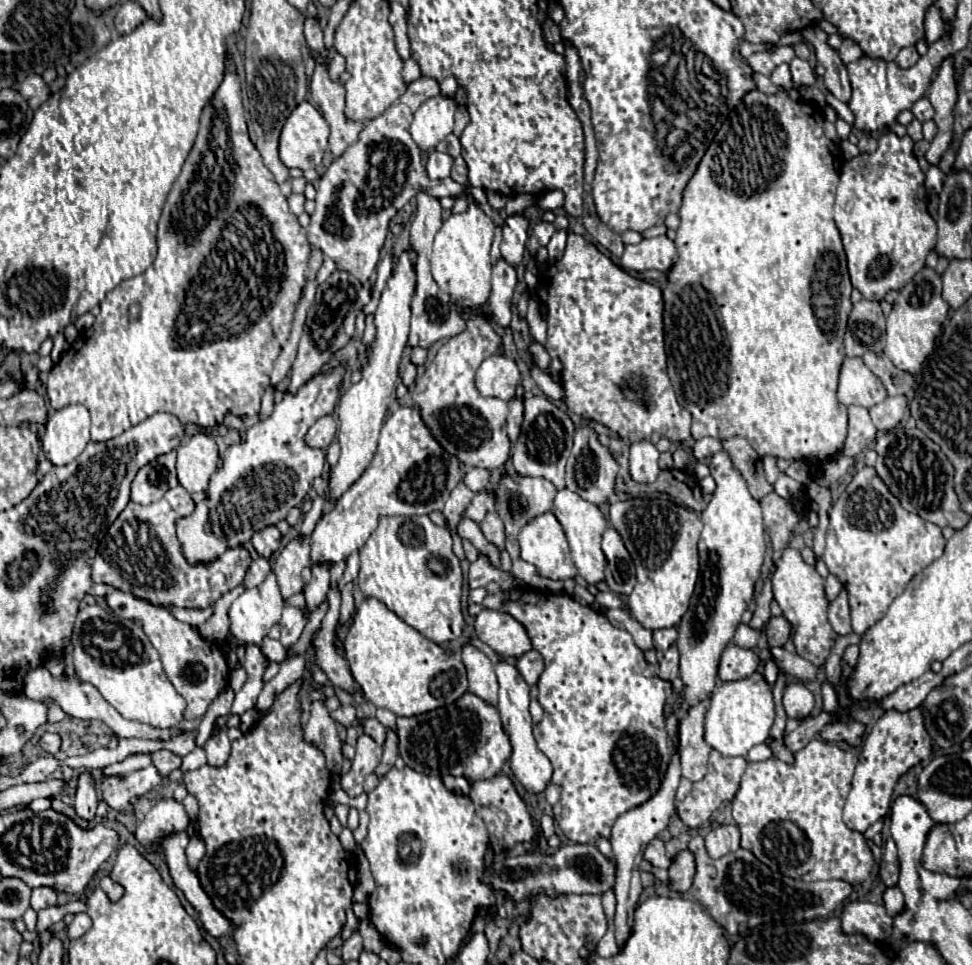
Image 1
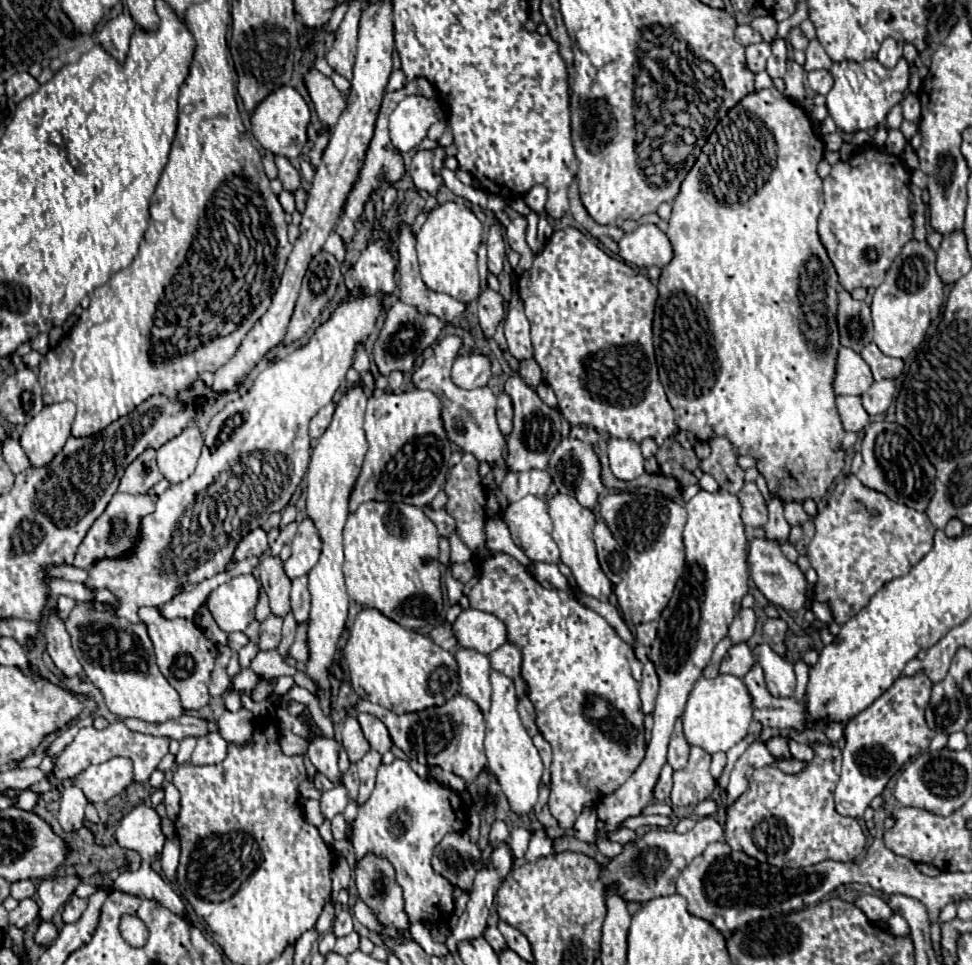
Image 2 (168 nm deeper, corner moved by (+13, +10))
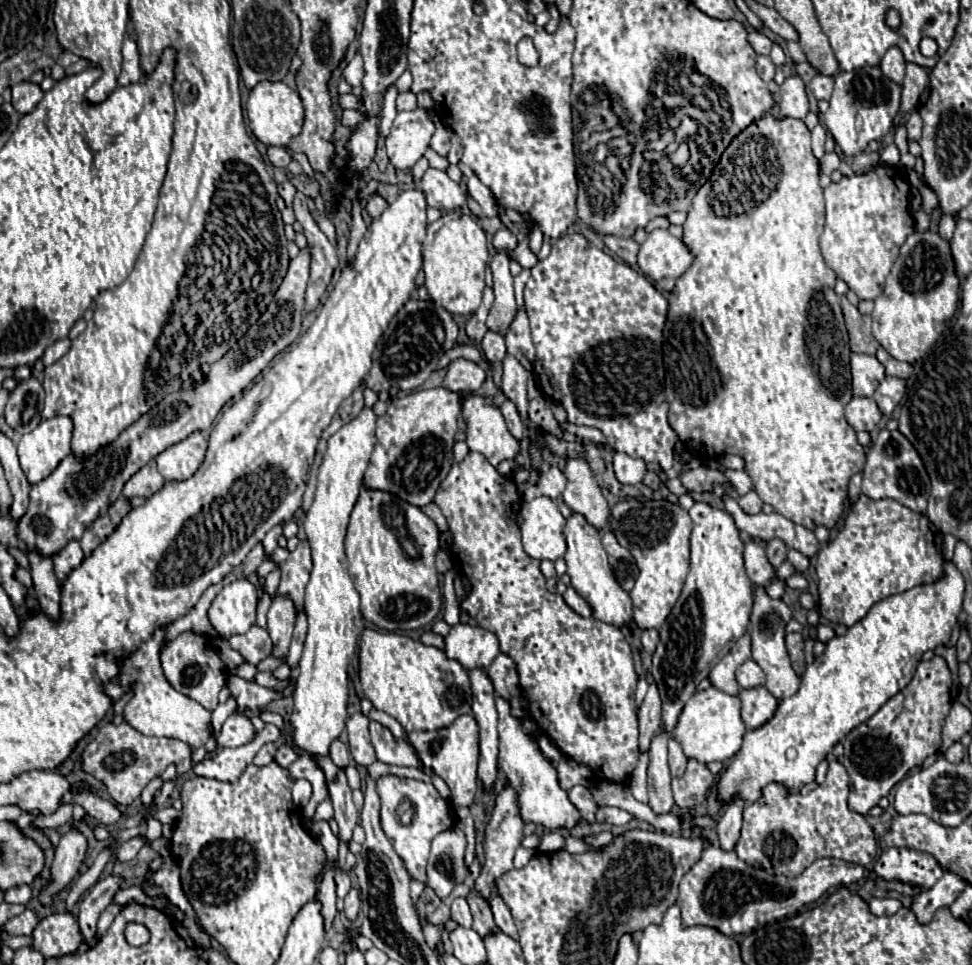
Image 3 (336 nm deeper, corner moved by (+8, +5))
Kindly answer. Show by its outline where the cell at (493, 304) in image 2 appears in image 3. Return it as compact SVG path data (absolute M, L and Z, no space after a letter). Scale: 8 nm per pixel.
M486 331L484 339L482 339L482 349L484 355L490 363L494 361L502 361L506 355L506 345L504 345L504 337L498 331Z

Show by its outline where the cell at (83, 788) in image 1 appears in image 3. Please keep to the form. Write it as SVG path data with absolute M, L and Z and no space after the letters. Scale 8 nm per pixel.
M72 827L70 831L66 831L56 847L56 855L54 855L54 863L52 863L52 879L54 883L44 887L40 893L40 901L44 905L50 905L52 899L56 897L56 893L60 889L64 889L78 873L82 861L84 861L84 853L88 849L86 837L82 835L82 831L78 827Z

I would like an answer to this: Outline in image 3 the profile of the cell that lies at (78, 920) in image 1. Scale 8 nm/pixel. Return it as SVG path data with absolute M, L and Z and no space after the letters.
M108 875L106 879L100 879L90 891L88 895L78 903L80 911L76 915L78 919L78 927L82 931L82 935L86 939L94 939L94 927L98 921L98 915L110 905L114 893L120 889L120 879Z

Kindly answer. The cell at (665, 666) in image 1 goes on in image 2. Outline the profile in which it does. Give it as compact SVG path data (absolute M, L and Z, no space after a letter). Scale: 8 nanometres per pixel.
M651 662L643 666L643 680L641 680L641 710L643 714L651 714L655 708L655 698L659 692L659 680Z

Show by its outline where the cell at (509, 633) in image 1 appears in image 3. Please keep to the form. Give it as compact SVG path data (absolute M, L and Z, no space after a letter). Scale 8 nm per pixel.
M458 623L444 637L444 653L450 659L460 661L460 665L470 671L474 667L488 667L500 653L498 637L478 625Z

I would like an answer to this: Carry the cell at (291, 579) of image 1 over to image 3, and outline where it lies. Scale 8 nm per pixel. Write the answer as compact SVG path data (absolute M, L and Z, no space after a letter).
M276 595L268 611L268 633L274 641L274 655L286 657L292 629L296 621L296 607L288 595Z

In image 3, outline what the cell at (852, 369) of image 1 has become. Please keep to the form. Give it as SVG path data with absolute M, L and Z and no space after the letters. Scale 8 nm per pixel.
M852 353L850 357L852 373L852 395L854 397L872 397L878 383L886 377L882 363L872 355Z

